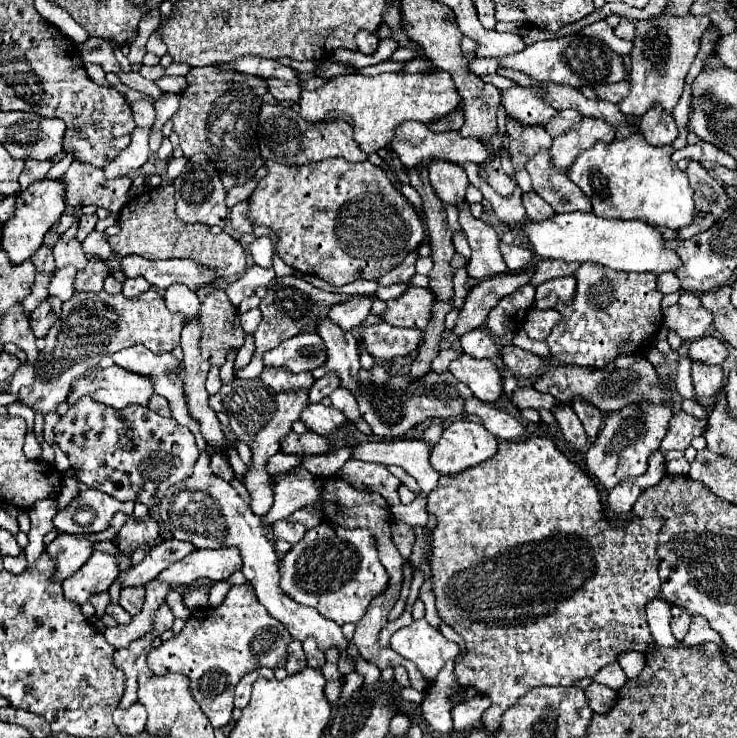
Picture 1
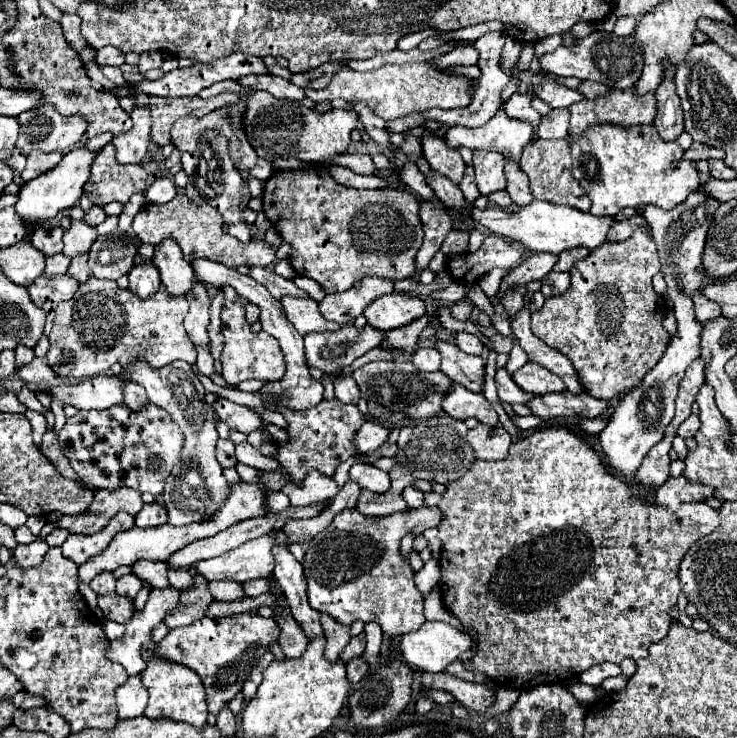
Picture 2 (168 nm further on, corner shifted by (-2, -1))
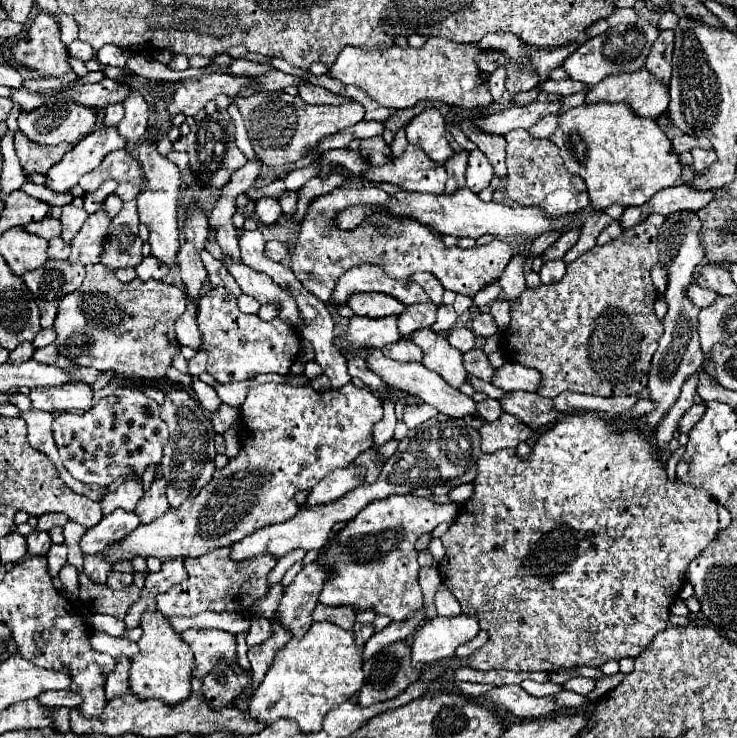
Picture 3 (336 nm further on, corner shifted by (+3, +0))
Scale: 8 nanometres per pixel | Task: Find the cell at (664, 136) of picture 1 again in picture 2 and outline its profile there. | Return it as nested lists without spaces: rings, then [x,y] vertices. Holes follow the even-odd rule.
[[[669,74],[669,78],[665,78],[665,82],[661,82],[661,86],[655,90],[657,116],[653,126],[657,128],[659,136],[665,140],[677,140],[677,136],[683,132],[683,112],[675,92],[673,76],[675,74]]]

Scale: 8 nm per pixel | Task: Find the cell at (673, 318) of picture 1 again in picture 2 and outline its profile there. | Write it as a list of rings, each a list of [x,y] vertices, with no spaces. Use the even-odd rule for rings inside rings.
[[[695,292],[693,294],[693,302],[695,302],[695,314],[697,314],[697,320],[701,322],[701,324],[705,324],[707,320],[713,320],[713,318],[717,318],[717,316],[721,316],[721,306],[717,306],[715,302],[711,302],[711,300],[707,300],[705,296],[703,296],[703,292]]]

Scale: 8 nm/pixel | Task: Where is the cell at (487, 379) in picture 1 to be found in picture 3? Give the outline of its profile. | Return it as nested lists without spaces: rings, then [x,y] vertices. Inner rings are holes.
[[[418,329],[410,339],[424,351],[424,367],[436,371],[452,387],[462,387],[466,383],[468,373],[464,369],[462,353],[454,349],[444,335],[434,333],[432,329]]]

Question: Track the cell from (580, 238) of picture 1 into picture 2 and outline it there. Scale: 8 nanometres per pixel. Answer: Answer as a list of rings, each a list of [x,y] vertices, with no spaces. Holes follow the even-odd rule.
[[[533,200],[525,208],[517,208],[517,210],[513,208],[513,212],[497,206],[489,206],[485,210],[473,206],[469,210],[469,218],[497,236],[505,236],[509,240],[521,242],[525,248],[533,252],[553,252],[553,254],[559,254],[575,246],[585,246],[589,250],[595,250],[597,246],[607,242],[607,232],[613,224],[613,218],[599,218],[589,212],[581,212],[573,206],[559,206],[543,200]]]

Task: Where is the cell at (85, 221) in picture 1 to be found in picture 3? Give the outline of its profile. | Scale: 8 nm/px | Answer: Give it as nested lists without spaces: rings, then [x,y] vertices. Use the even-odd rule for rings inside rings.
[[[106,181],[104,187],[100,187],[98,191],[86,193],[86,195],[84,195],[84,209],[86,209],[88,213],[94,213],[96,209],[100,209],[100,207],[104,205],[106,197],[108,197],[114,189],[116,189],[116,181]]]

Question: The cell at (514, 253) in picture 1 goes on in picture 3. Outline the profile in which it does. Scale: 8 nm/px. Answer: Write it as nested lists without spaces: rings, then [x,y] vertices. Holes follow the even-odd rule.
[[[362,187],[362,189],[334,189],[326,195],[316,197],[304,215],[302,231],[290,253],[292,271],[300,279],[300,283],[316,295],[320,301],[328,303],[328,297],[336,285],[336,281],[356,265],[378,265],[390,279],[408,281],[418,271],[430,271],[438,277],[438,281],[454,291],[468,297],[474,297],[482,287],[492,283],[500,277],[508,261],[512,259],[512,247],[506,241],[494,239],[488,245],[460,249],[460,247],[444,247],[440,235],[430,233],[424,225],[414,221],[412,217],[390,215],[388,211],[380,209],[390,201],[390,195],[384,193],[380,187]],[[352,205],[372,205],[376,211],[364,219],[356,229],[342,231],[336,227],[334,219],[342,209]]]

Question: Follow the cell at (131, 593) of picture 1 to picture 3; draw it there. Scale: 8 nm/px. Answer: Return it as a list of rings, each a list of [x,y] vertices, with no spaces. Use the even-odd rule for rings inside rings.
[[[110,571],[108,575],[108,581],[106,581],[106,587],[114,589],[114,591],[120,591],[128,585],[132,585],[132,573],[116,573],[116,571]]]

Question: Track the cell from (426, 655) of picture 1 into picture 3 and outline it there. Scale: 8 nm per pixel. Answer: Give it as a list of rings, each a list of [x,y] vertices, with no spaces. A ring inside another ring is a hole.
[[[466,615],[458,617],[434,617],[428,619],[424,625],[420,625],[412,635],[412,663],[414,665],[440,665],[454,657],[456,647],[464,645],[466,641],[474,639],[474,635],[480,631],[476,619],[468,619]]]

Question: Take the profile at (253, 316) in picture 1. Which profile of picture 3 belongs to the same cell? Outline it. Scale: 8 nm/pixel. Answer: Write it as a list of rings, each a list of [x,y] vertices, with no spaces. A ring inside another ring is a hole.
[[[240,295],[240,297],[238,297],[238,307],[240,307],[242,313],[252,313],[252,315],[256,315],[258,309],[260,309],[260,303],[258,303],[256,299],[248,297],[248,295]]]

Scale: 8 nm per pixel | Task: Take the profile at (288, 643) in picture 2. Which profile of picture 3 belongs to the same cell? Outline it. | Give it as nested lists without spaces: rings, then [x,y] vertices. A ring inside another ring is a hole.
[[[320,563],[304,565],[302,571],[296,575],[296,579],[284,589],[282,601],[276,609],[278,621],[288,629],[288,633],[294,639],[300,639],[306,635],[310,625],[314,623],[310,613],[318,603],[318,593],[324,583],[324,569]]]

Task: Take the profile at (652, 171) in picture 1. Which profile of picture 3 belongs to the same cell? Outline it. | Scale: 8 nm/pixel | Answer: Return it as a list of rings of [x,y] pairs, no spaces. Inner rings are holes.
[[[624,103],[574,107],[560,115],[560,125],[550,139],[560,147],[566,169],[584,179],[590,209],[598,213],[614,203],[644,205],[656,191],[672,187],[684,169],[656,121],[636,117]]]

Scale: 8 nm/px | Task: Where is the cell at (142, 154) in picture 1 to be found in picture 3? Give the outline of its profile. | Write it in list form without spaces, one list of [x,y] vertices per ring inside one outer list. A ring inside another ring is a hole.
[[[134,91],[124,103],[124,117],[122,121],[118,123],[118,133],[120,137],[126,139],[126,151],[134,151],[138,139],[146,133],[146,127],[148,127],[148,105],[146,105],[146,99],[142,97],[142,93]]]

